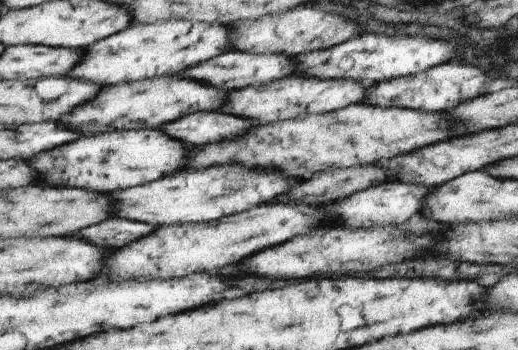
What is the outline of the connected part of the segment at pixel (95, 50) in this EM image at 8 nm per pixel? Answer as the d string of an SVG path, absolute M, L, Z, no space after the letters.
M167 20L153 24L130 24L111 36L89 44L81 50L81 60L66 73L68 78L108 87L119 83L159 76L171 76L189 66L205 62L229 46L227 28L223 24Z

